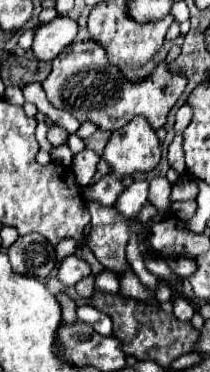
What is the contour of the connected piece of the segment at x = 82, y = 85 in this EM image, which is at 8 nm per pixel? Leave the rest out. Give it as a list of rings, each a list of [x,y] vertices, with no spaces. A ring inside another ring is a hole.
[[[95,40],[71,44],[57,60],[53,60],[53,70],[43,82],[43,90],[55,108],[71,112],[79,122],[93,122],[103,130],[119,130],[135,116],[145,116],[153,128],[161,128],[167,122],[169,110],[181,98],[187,86],[187,76],[181,70],[173,70],[165,62],[141,82],[127,80],[117,66],[107,58],[107,52]]]

